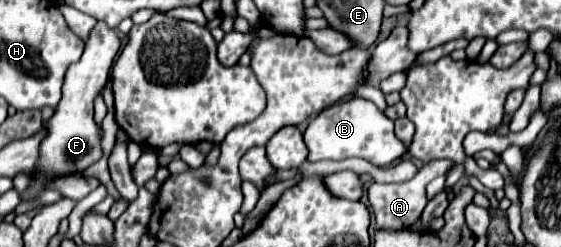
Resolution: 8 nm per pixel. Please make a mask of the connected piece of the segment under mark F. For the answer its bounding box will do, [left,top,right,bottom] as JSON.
[19,22,121,202]

